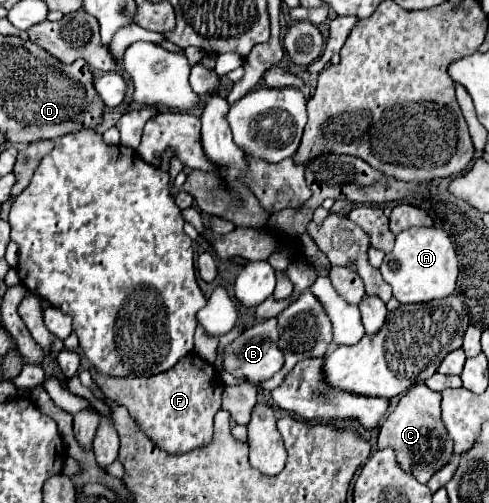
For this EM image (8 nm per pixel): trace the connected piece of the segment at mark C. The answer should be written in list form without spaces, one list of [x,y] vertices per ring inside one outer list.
[[[427,385],[411,387],[397,407],[389,413],[379,429],[379,449],[391,447],[395,459],[405,473],[411,473],[419,483],[427,483],[441,467],[445,467],[453,457],[453,441],[441,421],[441,393],[427,389]]]

